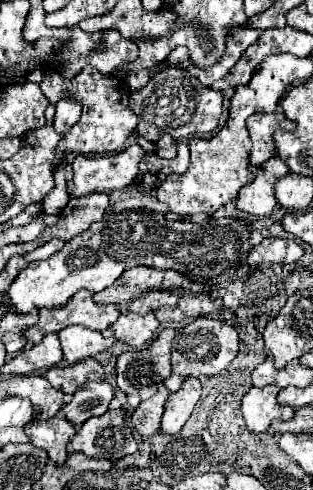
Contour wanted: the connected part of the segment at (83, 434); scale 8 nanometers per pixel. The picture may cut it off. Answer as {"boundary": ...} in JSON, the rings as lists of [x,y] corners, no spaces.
{"boundary":[[[108,410],[98,418],[86,420],[68,444],[68,454],[84,452],[90,458],[106,458],[112,462],[136,450],[138,444],[124,420],[124,410]]]}

